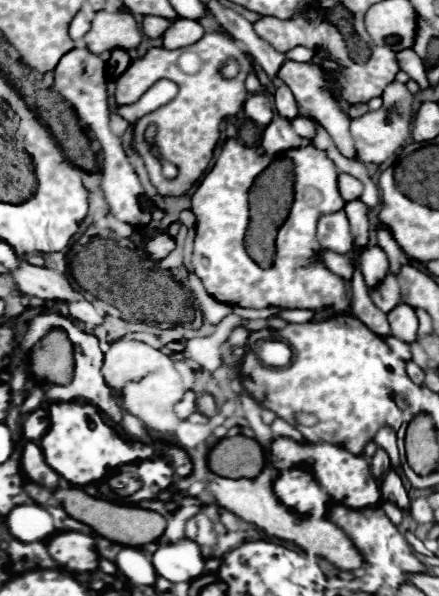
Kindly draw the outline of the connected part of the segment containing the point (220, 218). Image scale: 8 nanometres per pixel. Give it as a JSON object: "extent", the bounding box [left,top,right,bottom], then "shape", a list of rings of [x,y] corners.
{"extent":[192,138,350,313],"shape":[[[228,138],[212,166],[212,170],[204,176],[200,186],[196,188],[192,196],[192,212],[196,214],[196,238],[194,238],[194,254],[192,254],[192,264],[196,276],[202,280],[206,292],[230,306],[238,304],[242,308],[268,308],[268,306],[278,306],[284,310],[322,310],[331,307],[335,313],[347,313],[350,309],[350,302],[346,297],[347,283],[338,274],[328,270],[322,262],[322,246],[316,240],[316,222],[322,214],[326,212],[338,212],[344,208],[344,198],[338,192],[338,170],[334,162],[318,148],[312,144],[300,146],[287,151],[287,157],[294,162],[294,174],[296,174],[296,194],[294,194],[294,206],[286,218],[286,224],[278,230],[276,236],[275,260],[268,268],[260,268],[246,250],[244,250],[244,232],[250,221],[249,212],[249,192],[254,178],[270,164],[272,157],[268,154],[258,154],[254,148],[238,144],[236,138]]]}

